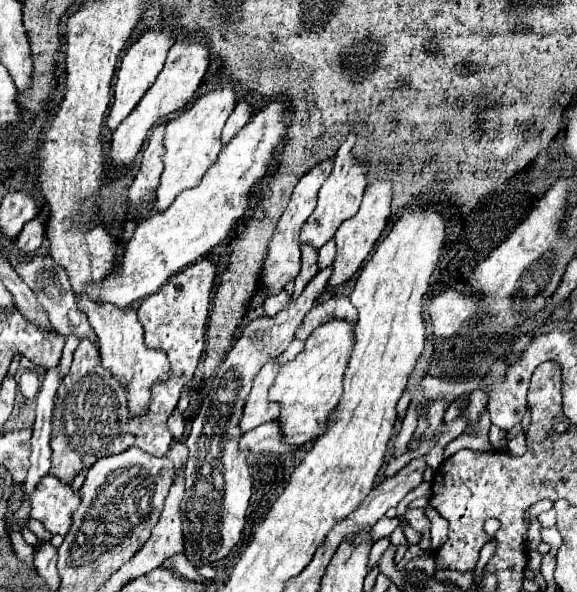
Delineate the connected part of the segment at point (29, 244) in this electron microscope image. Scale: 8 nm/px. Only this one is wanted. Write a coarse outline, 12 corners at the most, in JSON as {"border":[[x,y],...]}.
{"border":[[39,217],[27,221],[17,237],[19,255],[33,255],[45,239]]}

